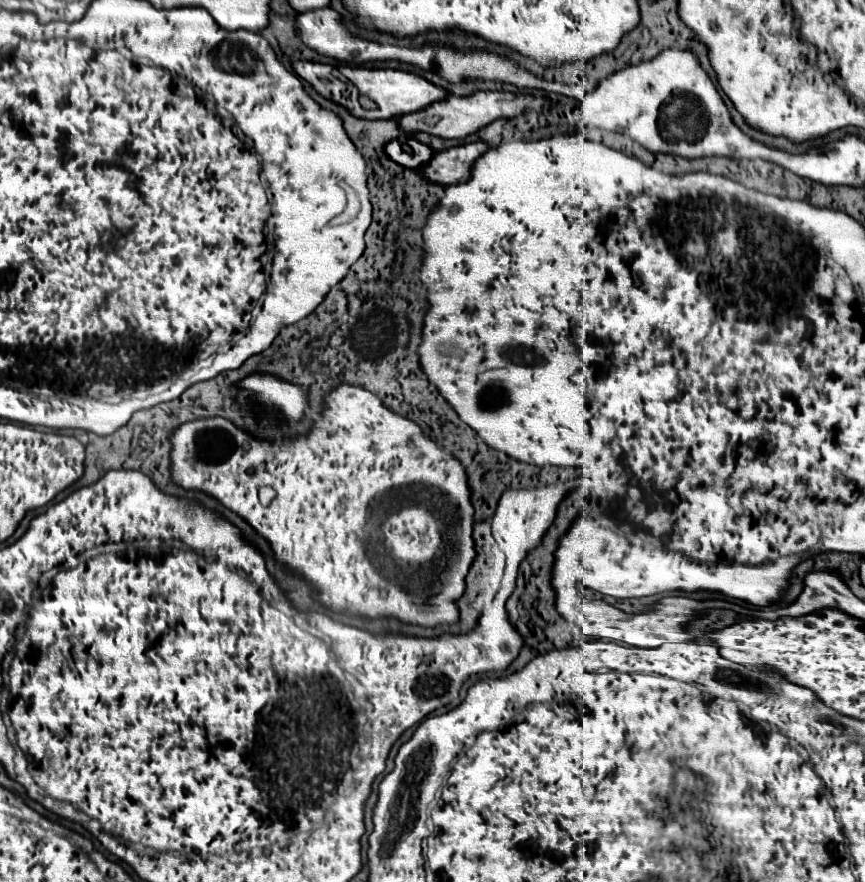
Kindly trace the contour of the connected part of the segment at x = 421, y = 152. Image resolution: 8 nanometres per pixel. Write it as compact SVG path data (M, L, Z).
M408 135L392 139L386 145L386 153L390 155L390 159L394 159L396 163L400 163L402 167L408 167L408 169L424 167L434 155L434 151L428 145L420 143L414 137L408 137Z

